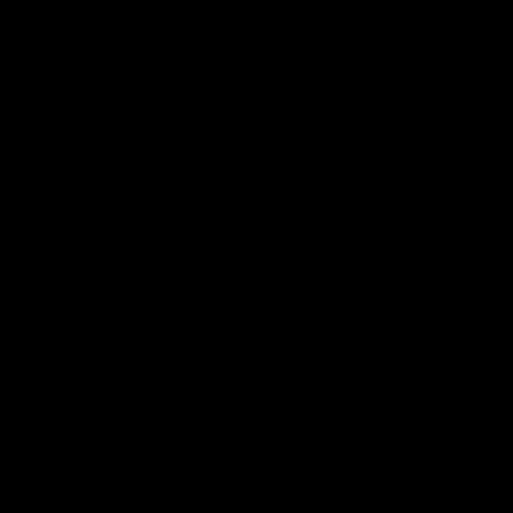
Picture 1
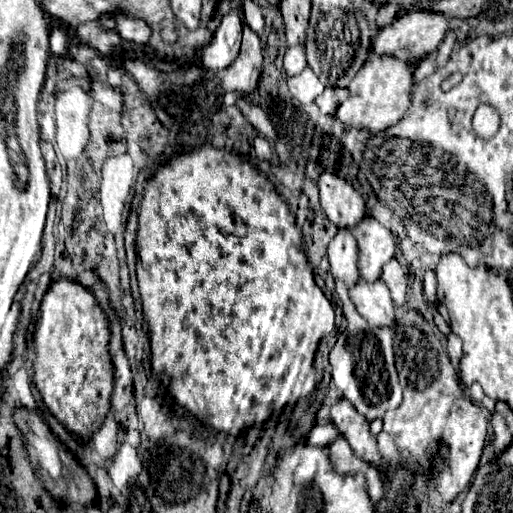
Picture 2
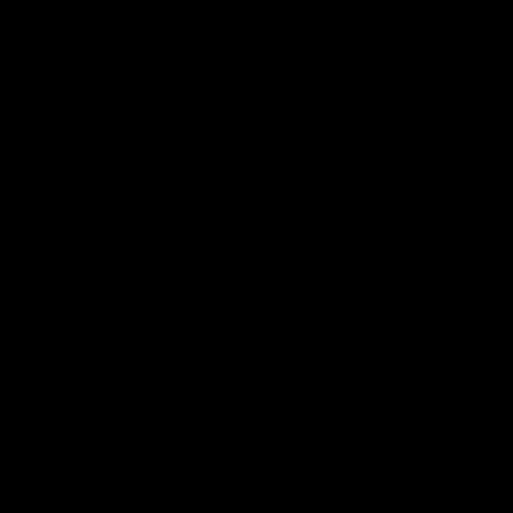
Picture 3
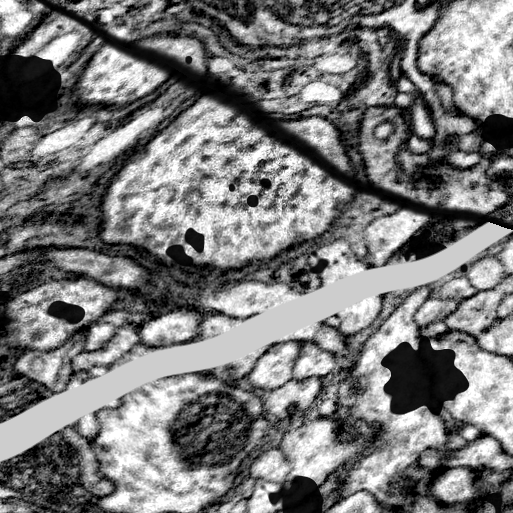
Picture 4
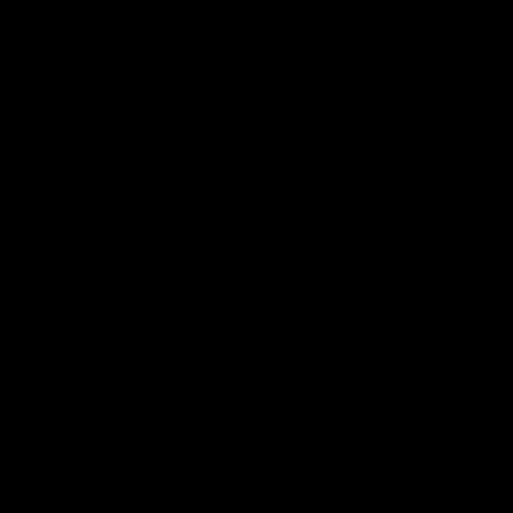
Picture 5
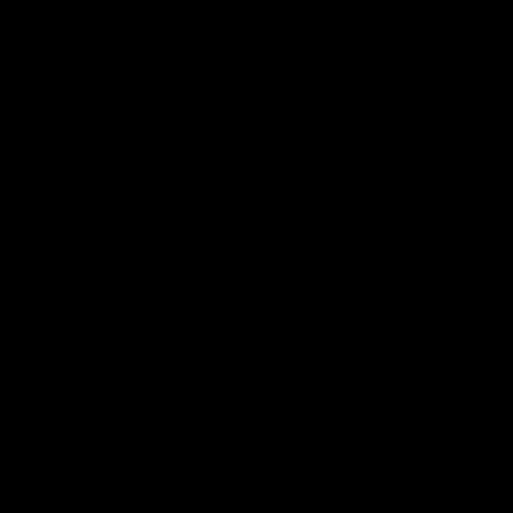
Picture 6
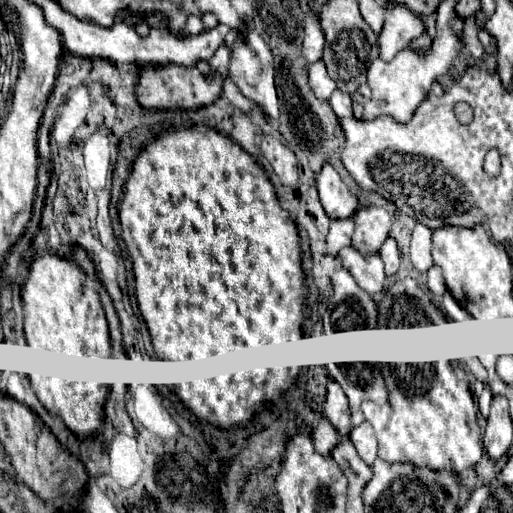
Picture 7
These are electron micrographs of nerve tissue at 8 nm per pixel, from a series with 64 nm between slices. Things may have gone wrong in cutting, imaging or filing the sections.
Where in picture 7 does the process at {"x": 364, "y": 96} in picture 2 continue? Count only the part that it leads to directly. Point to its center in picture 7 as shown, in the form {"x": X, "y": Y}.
{"x": 398, "y": 87}

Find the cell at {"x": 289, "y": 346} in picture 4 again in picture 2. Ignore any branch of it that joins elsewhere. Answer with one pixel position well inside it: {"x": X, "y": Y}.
{"x": 374, "y": 302}

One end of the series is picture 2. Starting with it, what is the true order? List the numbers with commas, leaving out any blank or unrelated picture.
2, 7, 4

